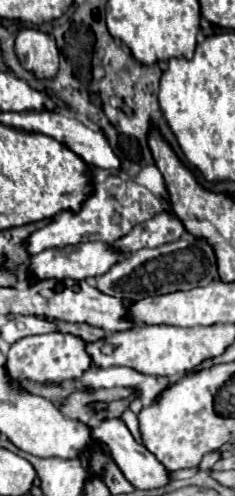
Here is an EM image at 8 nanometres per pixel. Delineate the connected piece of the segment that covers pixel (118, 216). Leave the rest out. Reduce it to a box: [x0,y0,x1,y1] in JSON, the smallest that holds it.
[26,174,162,254]

